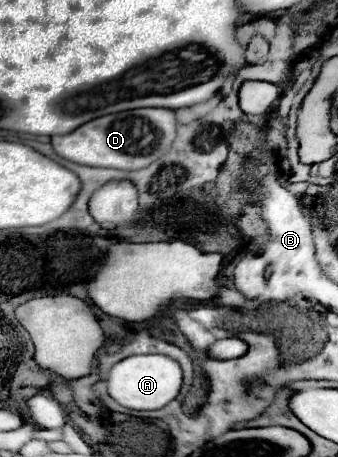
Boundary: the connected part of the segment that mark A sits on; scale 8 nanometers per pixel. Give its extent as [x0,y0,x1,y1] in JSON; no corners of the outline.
[106,355,182,409]

